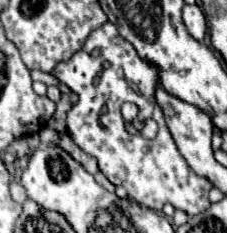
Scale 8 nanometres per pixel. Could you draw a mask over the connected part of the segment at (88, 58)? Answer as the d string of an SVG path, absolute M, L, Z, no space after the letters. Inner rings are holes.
M105 23L103 27L95 29L89 39L85 41L85 45L65 63L57 63L53 69L53 75L65 83L73 93L79 95L79 101L71 107L71 111L67 113L67 129L69 135L73 135L73 141L87 151L89 155L93 155L99 161L99 169L101 173L113 183L113 185L121 185L127 189L129 199L137 201L141 207L147 209L155 209L159 211L165 203L171 203L175 209L185 211L187 215L197 215L205 209L209 209L209 191L211 191L211 183L205 178L197 177L187 161L181 157L181 153L177 151L177 145L165 125L165 117L161 107L155 103L155 91L159 87L157 81L157 65L149 65L149 61L137 57L137 51L133 49L133 45L129 41L125 41L117 27L113 23ZM129 101L135 103L139 107L141 119L149 119L153 117L159 123L159 133L155 139L143 139L141 135L131 135L125 129L123 117L121 117L121 105Z

